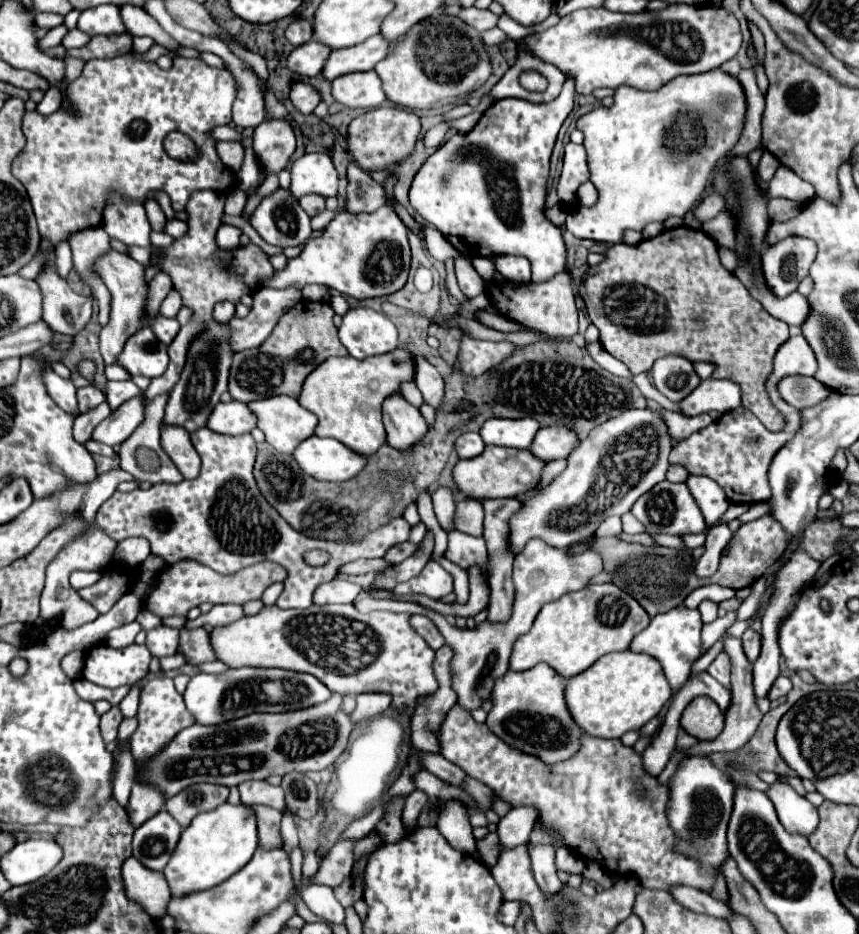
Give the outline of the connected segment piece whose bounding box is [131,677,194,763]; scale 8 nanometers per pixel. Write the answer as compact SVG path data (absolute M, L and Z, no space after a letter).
M168 677L148 679L142 689L138 708L139 725L131 740L132 756L135 762L144 762L150 755L158 753L178 731L190 727L194 721L184 707L182 695L174 689L174 681Z

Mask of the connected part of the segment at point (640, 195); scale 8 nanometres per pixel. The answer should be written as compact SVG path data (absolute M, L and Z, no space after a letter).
M722 69L680 75L656 91L624 85L616 89L613 99L614 105L610 109L600 107L576 121L576 127L584 133L590 181L600 197L594 207L576 207L566 217L566 229L574 237L602 243L620 243L624 229L642 231L648 223L664 223L668 217L684 217L702 199L712 167L728 155L740 139L748 107L740 81Z

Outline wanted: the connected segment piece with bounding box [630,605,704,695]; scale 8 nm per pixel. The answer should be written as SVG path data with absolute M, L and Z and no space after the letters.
M680 605L680 607L674 607L666 613L652 617L650 625L632 639L630 651L646 653L646 655L652 655L654 659L658 659L668 683L672 685L672 695L674 695L678 691L678 687L688 679L692 665L704 655L700 649L700 641L702 641L700 631L702 631L700 611Z

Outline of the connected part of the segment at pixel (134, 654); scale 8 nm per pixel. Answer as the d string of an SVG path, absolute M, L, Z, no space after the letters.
M100 643L88 651L82 677L102 687L132 685L148 677L150 661L152 655L146 645L132 643L128 647L114 649Z

